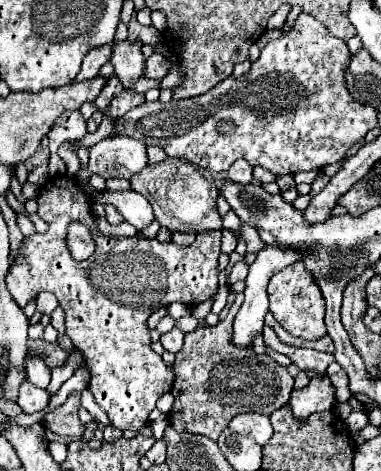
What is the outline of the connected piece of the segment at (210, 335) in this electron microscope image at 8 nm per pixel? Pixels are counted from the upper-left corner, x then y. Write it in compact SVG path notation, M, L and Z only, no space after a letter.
M243 293L237 294L224 321L216 327L198 327L184 335L184 345L176 353L174 363L174 407L170 411L170 423L178 431L206 435L216 441L234 415L244 411L270 415L288 403L294 377L286 367L278 365L268 355L256 355L252 349L238 349L230 343L232 321L243 302Z

